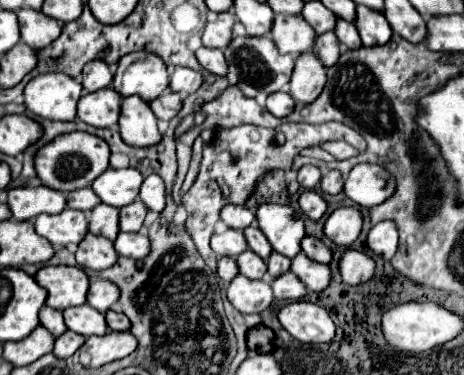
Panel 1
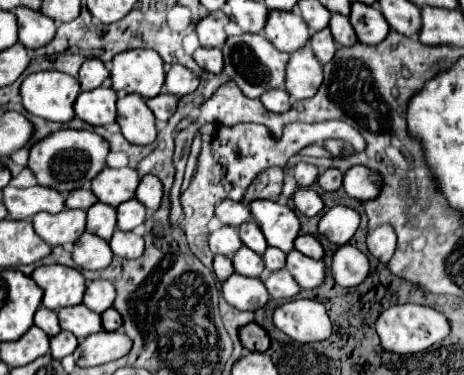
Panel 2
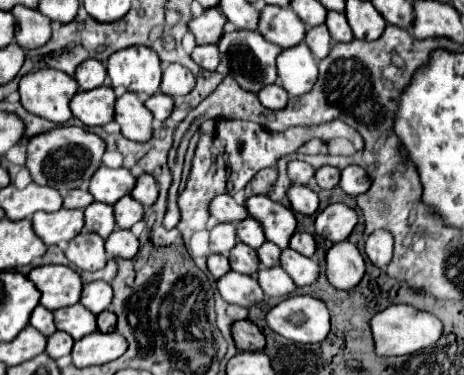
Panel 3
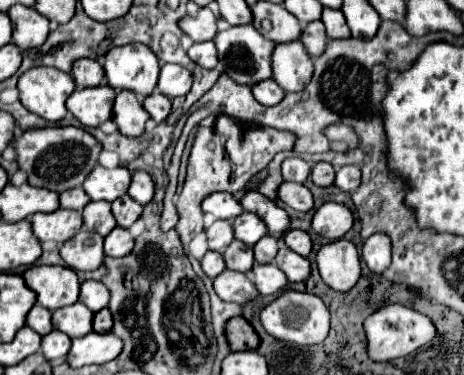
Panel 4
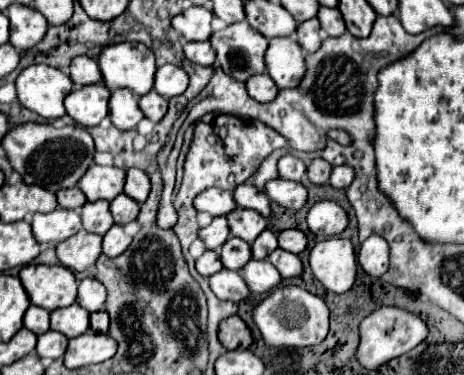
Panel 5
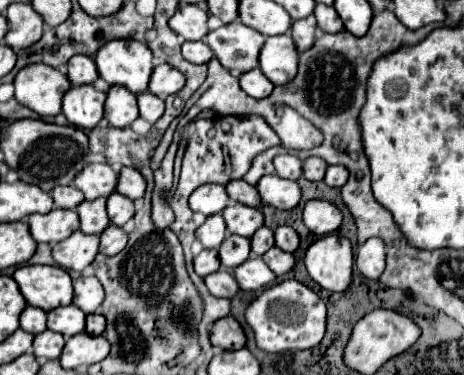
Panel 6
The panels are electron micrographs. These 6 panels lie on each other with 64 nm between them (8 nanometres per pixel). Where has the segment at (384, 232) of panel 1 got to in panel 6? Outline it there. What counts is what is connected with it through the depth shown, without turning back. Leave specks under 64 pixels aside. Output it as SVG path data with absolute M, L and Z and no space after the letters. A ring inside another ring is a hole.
M370 238L356 252L356 268L360 270L362 276L370 280L378 280L386 266L384 258L386 258L384 242L380 238Z

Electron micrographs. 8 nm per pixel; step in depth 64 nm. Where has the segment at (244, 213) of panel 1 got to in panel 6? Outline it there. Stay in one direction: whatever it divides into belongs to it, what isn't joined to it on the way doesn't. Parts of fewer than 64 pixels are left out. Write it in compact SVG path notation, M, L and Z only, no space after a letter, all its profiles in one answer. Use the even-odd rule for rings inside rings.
M204 184L192 192L192 196L188 198L188 204L192 212L202 212L210 216L210 214L222 212L224 206L230 204L230 200L228 200L228 194L224 192L224 186Z

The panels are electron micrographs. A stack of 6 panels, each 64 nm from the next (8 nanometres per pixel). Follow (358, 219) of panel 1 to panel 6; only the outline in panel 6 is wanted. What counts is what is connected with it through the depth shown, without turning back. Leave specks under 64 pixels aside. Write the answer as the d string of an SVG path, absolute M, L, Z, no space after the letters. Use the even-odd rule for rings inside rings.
M308 200L302 212L302 220L310 232L324 236L324 234L332 234L340 226L342 214L332 202Z

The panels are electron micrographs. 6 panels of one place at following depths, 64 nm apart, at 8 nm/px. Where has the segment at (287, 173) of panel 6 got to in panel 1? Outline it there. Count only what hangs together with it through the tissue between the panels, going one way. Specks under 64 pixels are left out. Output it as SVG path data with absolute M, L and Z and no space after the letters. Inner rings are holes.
M306 164L306 166L302 166L302 168L298 170L298 182L300 182L300 186L302 186L304 190L312 190L312 188L320 182L320 178L322 178L322 172L320 172L316 166Z

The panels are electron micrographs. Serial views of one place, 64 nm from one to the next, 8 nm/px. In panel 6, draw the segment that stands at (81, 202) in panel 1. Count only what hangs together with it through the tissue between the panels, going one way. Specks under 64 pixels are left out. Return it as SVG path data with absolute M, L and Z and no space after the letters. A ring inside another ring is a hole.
M72 184L52 188L50 196L52 196L56 208L72 208L72 210L84 200L84 194L78 188L74 188Z

